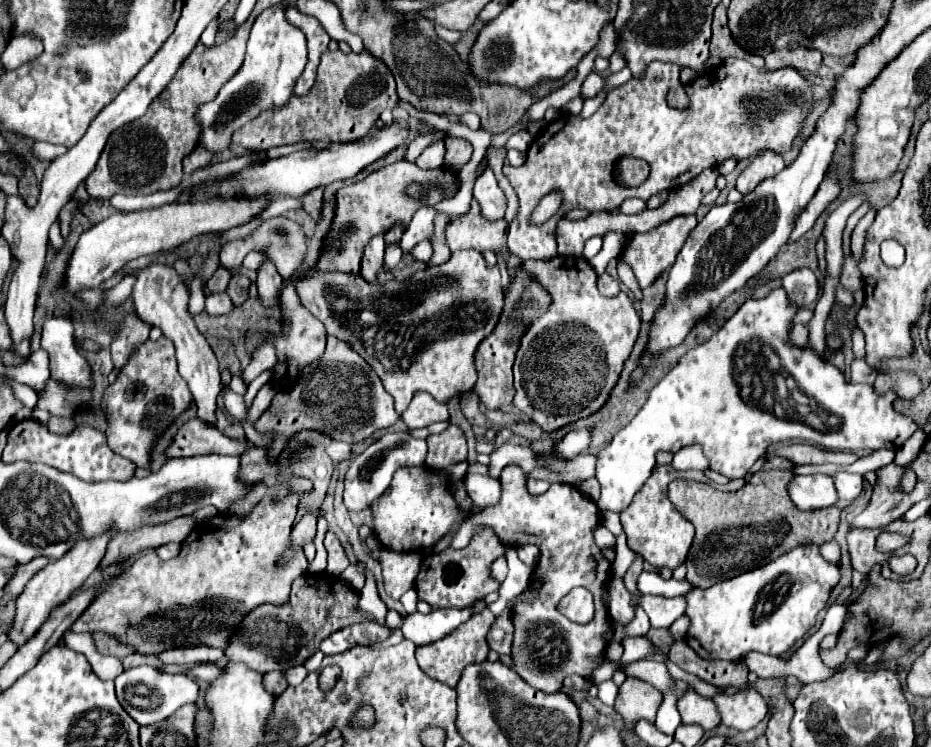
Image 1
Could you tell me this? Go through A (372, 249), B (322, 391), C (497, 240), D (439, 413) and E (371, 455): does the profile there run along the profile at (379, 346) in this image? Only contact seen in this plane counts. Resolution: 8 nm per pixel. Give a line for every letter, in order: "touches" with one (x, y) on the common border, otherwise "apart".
A: touches (366, 279)
B: touches (371, 369)
C: touches (467, 249)
D: touches (428, 394)
E: apart

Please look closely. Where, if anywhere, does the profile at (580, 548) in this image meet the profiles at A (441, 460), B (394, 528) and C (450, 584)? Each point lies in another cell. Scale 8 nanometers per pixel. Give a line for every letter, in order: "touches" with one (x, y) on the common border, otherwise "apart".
A: apart
B: touches (463, 522)
C: touches (474, 537)

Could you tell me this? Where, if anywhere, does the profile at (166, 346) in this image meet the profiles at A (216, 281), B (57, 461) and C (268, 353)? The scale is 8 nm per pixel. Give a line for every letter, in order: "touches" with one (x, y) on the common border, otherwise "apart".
A: apart
B: touches (118, 453)
C: apart

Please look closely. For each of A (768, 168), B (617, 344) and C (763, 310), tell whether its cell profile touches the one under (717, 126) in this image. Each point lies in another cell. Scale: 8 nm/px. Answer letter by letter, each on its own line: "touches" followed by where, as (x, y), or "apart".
A: touches (764, 151)
B: touches (540, 259)
C: apart

